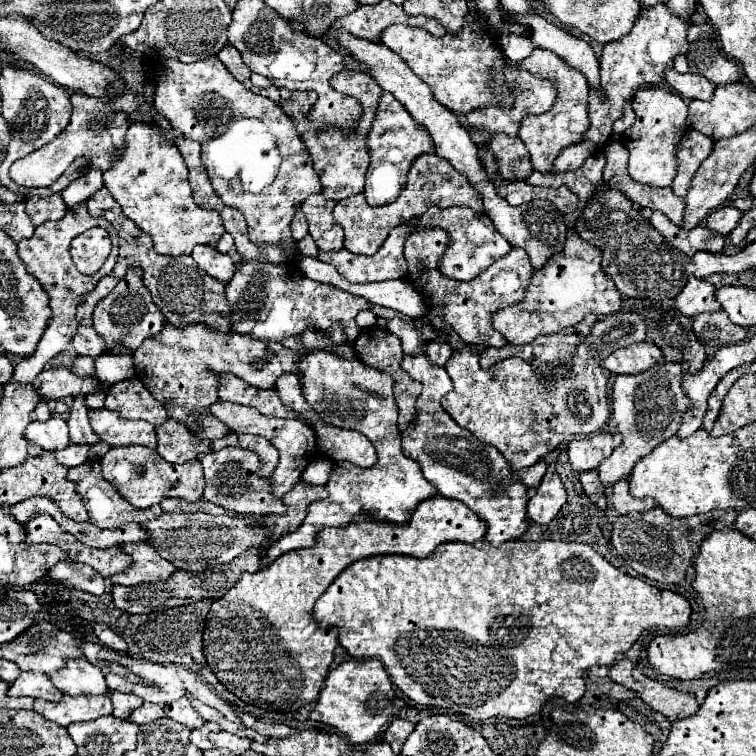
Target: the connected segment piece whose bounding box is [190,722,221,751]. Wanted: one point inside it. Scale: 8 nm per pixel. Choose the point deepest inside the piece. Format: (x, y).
(199, 737)

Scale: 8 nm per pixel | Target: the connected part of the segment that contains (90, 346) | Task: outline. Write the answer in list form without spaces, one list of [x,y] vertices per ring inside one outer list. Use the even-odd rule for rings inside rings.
[[[105,188],[97,190],[93,194],[93,198],[89,198],[85,202],[85,206],[87,206],[87,212],[91,216],[105,218],[117,230],[117,234],[119,234],[119,260],[117,260],[113,272],[103,276],[95,284],[95,290],[91,290],[89,294],[83,294],[79,298],[79,306],[77,306],[77,314],[75,314],[75,318],[79,322],[79,330],[71,340],[77,354],[81,354],[81,356],[99,356],[99,354],[105,352],[103,350],[105,348],[103,338],[91,326],[93,308],[101,298],[105,298],[107,292],[111,292],[111,288],[127,274],[127,270],[131,266],[137,266],[137,264],[143,270],[145,286],[149,288],[151,296],[155,298],[155,304],[159,306],[159,310],[163,312],[163,316],[167,318],[169,324],[185,326],[185,324],[191,324],[191,322],[203,322],[203,324],[207,324],[211,328],[219,328],[219,330],[227,332],[231,322],[229,322],[229,306],[227,306],[227,296],[225,296],[225,286],[227,286],[225,282],[215,282],[215,278],[207,278],[207,274],[203,274],[203,270],[199,270],[195,266],[191,256],[187,256],[187,262],[173,262],[173,258],[157,254],[153,250],[153,246],[151,246],[149,236],[143,230],[139,230],[135,222],[125,218],[125,214],[121,212],[121,206],[115,202],[115,198],[111,198],[111,194],[107,194]]]

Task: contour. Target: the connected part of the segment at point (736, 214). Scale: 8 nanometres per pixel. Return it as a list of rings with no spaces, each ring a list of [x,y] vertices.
[[[721,206],[721,208],[717,208],[715,212],[709,214],[707,226],[717,234],[727,236],[735,228],[739,218],[741,218],[741,210],[733,208],[733,206]]]

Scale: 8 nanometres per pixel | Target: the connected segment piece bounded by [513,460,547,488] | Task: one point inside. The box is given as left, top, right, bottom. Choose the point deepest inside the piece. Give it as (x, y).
(531, 476)

